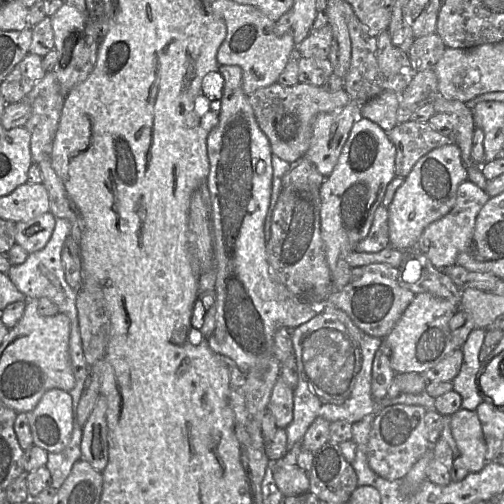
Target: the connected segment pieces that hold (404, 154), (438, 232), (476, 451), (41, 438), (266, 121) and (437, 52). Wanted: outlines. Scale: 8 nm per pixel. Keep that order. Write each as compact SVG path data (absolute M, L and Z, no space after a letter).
M408 120L387 133L396 149L395 174L401 178L406 178L418 160L433 149L454 144L453 137L438 133L428 122Z
M469 180L465 181L458 187L455 205L449 213L424 229L417 242L417 249L435 268L444 270L456 264L457 256L467 247L472 237L478 214L489 198L485 190Z
M459 409L451 415L450 429L469 473L486 465L486 444L476 411Z
M53 388L45 392L36 407L28 412L33 445L48 453L61 452L70 442L73 431L72 397Z
M276 82L270 86L259 88L248 97L257 123L269 139L273 155L288 163L305 156L310 146L312 125L317 115L341 110L351 102L350 96L344 89L327 92L323 87L303 83L283 86Z
M433 34L415 38L409 50L408 57L413 72L434 69L442 57L445 45L439 35Z

